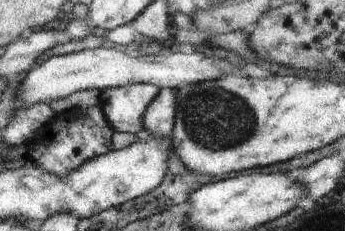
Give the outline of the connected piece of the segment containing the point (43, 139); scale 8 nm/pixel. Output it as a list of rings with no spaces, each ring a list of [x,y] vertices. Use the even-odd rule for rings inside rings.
[[[99,105],[85,110],[57,112],[53,119],[42,126],[26,144],[28,164],[59,176],[66,175],[85,161],[108,153],[111,150],[113,133],[114,129],[106,121]]]

